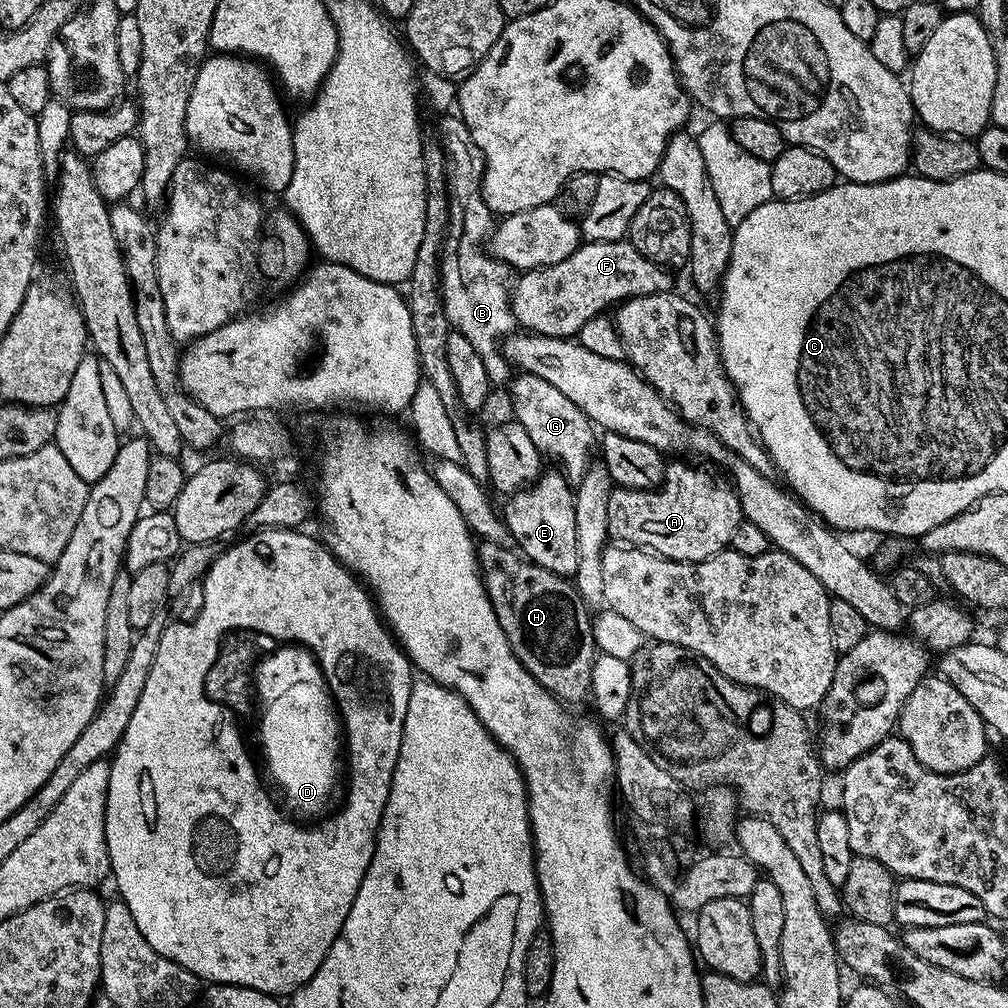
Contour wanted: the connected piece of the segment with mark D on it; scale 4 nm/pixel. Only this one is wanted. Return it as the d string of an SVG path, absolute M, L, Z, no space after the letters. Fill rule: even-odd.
M262 528L262 529L259 529L259 530L256 530L256 531L253 531L253 532L252 532L252 533L251 533L251 534L248 534L248 535L252 535L252 536L248 536L248 537L246 537L246 538L245 538L245 540L240 540L240 541L238 541L238 542L237 542L237 544L236 544L236 545L234 545L234 546L233 546L233 548L232 548L232 545L231 545L231 546L228 546L228 547L225 547L225 549L224 549L224 553L222 553L222 554L221 554L221 556L219 556L219 557L218 557L218 559L217 559L217 560L215 560L215 561L214 561L214 562L213 562L213 564L211 564L211 565L210 565L210 567L208 567L208 572L207 572L207 573L206 573L206 574L205 574L205 575L204 575L204 577L202 577L202 587L203 587L203 589L204 589L204 602L203 602L203 604L201 604L201 606L200 606L200 611L199 611L199 612L197 612L197 613L195 613L195 616L194 616L194 619L193 619L193 620L196 620L196 621L194 621L194 622L193 622L193 624L184 624L184 623L188 623L188 622L172 622L172 623L176 623L176 624L171 624L171 623L169 623L169 624L168 624L168 625L167 625L167 627L165 627L165 629L164 629L164 633L163 633L163 634L162 634L162 638L161 638L161 639L160 639L160 641L159 641L159 642L158 642L158 654L154 654L154 666L150 666L150 678L146 678L146 686L142 686L142 698L138 698L138 706L134 706L134 714L130 714L130 726L126 726L126 734L125 734L125 735L124 735L124 737L122 737L122 739L120 739L120 745L118 745L118 746L117 746L117 747L116 747L116 751L115 751L115 753L114 753L114 755L113 755L113 756L112 756L112 757L111 757L111 760L110 760L110 763L111 763L111 766L112 766L112 769L111 769L111 770L110 770L110 782L109 782L109 783L108 783L108 797L107 797L107 798L106 798L106 842L107 842L107 843L108 843L108 849L109 849L109 850L110 850L110 862L111 862L111 863L112 863L112 870L111 870L111 873L110 873L110 876L111 876L111 879L112 879L112 880L113 880L113 881L114 881L114 880L115 880L115 879L116 879L116 888L117 888L117 890L118 890L118 891L120 891L120 892L117 892L117 893L118 893L118 896L119 896L119 899L121 899L121 900L123 900L123 902L124 902L124 904L125 904L125 905L126 905L126 906L130 906L130 914L134 914L134 922L138 922L138 930L139 930L139 931L140 931L140 933L141 933L141 934L142 934L142 938L146 938L146 942L150 942L150 946L154 946L154 950L158 950L158 954L162 954L162 958L170 958L170 959L171 959L171 960L172 960L172 961L173 961L173 962L175 962L175 964L177 964L177 965L178 965L178 966L182 966L182 967L183 967L183 968L185 968L185 969L186 969L186 970L190 970L190 971L191 971L191 972L192 972L192 973L194 973L194 975L196 975L196 977L198 977L198 978L199 978L199 979L200 979L200 980L201 980L201 981L204 981L204 982L211 982L211 983L212 983L212 984L233 984L233 985L234 985L234 986L242 986L242 987L243 987L243 988L249 988L249 989L250 989L250 990L258 990L258 991L259 991L259 992L264 992L264 993L265 993L265 994L267 994L267 996L275 996L275 997L277 997L277 998L288 998L288 997L291 997L291 995L292 995L292 993L293 993L293 992L297 992L297 990L298 990L298 989L300 989L300 988L301 988L301 987L302 987L302 986L303 986L303 985L304 985L304 984L305 984L305 983L306 983L306 982L310 982L310 978L314 978L314 974L315 974L315 973L316 973L316 971L317 971L317 970L318 970L318 966L322 966L322 962L323 962L323 961L324 961L324 959L325 959L325 958L326 958L326 954L327 954L327 953L328 953L328 951L329 951L329 950L330 950L330 946L334 946L334 938L338 938L338 934L339 934L339 933L340 933L340 931L341 931L341 930L342 930L342 922L346 922L346 914L350 914L350 906L354 906L354 894L358 894L358 886L362 886L362 878L363 878L363 877L364 877L364 875L365 875L365 874L366 874L366 870L367 870L367 869L368 869L368 867L369 867L369 866L370 866L370 858L371 858L371 857L372 857L372 855L373 855L373 854L374 854L374 850L375 850L375 849L376 849L376 832L377 832L377 831L378 831L378 830L379 830L379 829L380 829L380 819L381 819L381 818L382 818L382 810L386 810L386 802L387 802L387 801L388 801L388 799L389 799L389 798L390 798L390 786L391 786L391 785L392 785L392 779L393 779L393 778L394 778L394 766L395 766L395 765L396 765L396 763L397 763L397 762L398 762L398 750L399 750L399 749L400 749L400 747L401 747L401 746L402 746L402 726L403 726L403 725L404 725L404 723L405 723L405 722L406 722L406 702L410 702L410 690L411 690L411 689L412 689L412 682L413 682L413 679L414 679L414 669L413 669L413 667L412 667L412 661L411 661L411 660L409 660L409 658L408 658L408 655L407 655L407 654L406 654L406 653L404 653L404 649L403 649L403 648L401 648L401 647L400 647L400 645L399 645L399 643L398 643L398 641L397 641L397 639L396 639L396 637L395 637L395 636L393 636L393 635L392 635L392 633L391 633L391 631L390 631L390 629L389 629L389 627L388 627L388 625L387 625L387 624L385 624L385 623L384 623L384 621L383 621L383 619L382 619L382 617L381 617L381 615L380 615L380 613L379 613L379 611L378 611L378 608L377 608L377 605L376 605L376 604L375 604L375 603L374 603L374 601L373 601L373 599L372 599L372 597L371 597L371 595L370 595L370 593L369 593L369 591L368 591L368 589L367 589L367 588L365 588L365 587L364 587L364 585L363 585L363 583L361 583L361 581L360 581L360 580L359 580L359 579L357 579L357 577L356 577L356 576L355 576L355 575L353 575L353 573L351 573L351 572L349 572L349 571L348 571L348 569L347 569L347 568L345 568L345 567L344 567L344 565L343 565L343 564L341 564L341 563L340 563L340 561L339 561L339 560L337 560L337 559L336 559L336 557L335 557L335 556L333 556L333 555L332 555L332 553L331 553L331 552L329 552L329 551L328 551L328 549L327 549L327 547L325 547L325 545L324 545L324 544L323 544L323 543L321 543L321 541L320 541L320 540L319 540L319 539L316 539L316 540L317 540L317 541L316 541L316 540L311 540L311 538L310 538L310 537L308 537L308 536L307 536L307 534L306 534L306 533L304 533L304 530L289 530L289 529L287 529L287 528Z

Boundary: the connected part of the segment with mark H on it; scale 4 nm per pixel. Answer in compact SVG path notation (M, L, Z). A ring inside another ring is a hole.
M489 540L477 547L476 561L480 563L480 577L484 580L484 589L494 606L498 626L502 626L502 634L506 634L506 642L510 642L510 650L518 662L522 662L525 670L551 696L565 705L580 704L584 699L587 701L592 690L592 671L598 649L594 642L593 617L575 583L532 563L512 548L503 548Z

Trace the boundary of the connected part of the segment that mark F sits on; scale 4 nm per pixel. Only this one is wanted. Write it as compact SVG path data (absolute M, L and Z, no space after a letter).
M627 239L614 242L584 242L574 250L574 254L570 254L570 258L562 258L562 262L554 266L521 271L512 285L512 313L517 325L529 333L572 338L579 334L587 320L601 315L608 307L611 309L629 300L631 296L673 291L672 276L673 273L669 269L658 266L642 254L638 254L636 247Z

